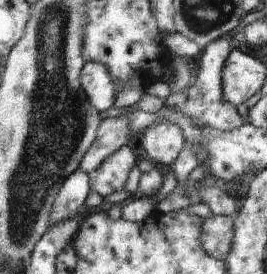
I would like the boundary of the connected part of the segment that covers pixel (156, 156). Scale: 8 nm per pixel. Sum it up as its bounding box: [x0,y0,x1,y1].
[141,122,184,170]

